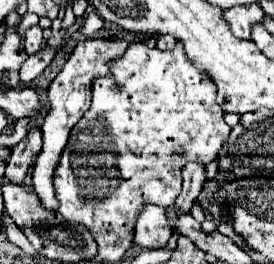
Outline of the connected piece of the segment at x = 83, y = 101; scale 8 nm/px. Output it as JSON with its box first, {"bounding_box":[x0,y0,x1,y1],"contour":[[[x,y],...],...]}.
{"bounding_box":[32,33,148,213],"contour":[[[118,33],[118,39],[110,39],[110,41],[106,41],[106,39],[82,39],[76,43],[72,55],[64,63],[58,77],[50,83],[50,89],[48,89],[50,109],[48,109],[48,113],[44,117],[44,125],[42,125],[44,147],[34,163],[34,173],[32,173],[34,193],[38,195],[44,209],[50,209],[54,213],[58,211],[58,197],[56,197],[56,189],[54,189],[54,171],[56,171],[58,161],[62,157],[62,151],[68,143],[70,129],[76,125],[76,121],[80,121],[82,113],[86,113],[86,109],[90,107],[90,81],[94,81],[94,77],[100,77],[102,73],[106,73],[108,61],[114,57],[120,57],[122,49],[126,49],[128,41],[142,41],[144,37],[148,37],[148,35]]]}

